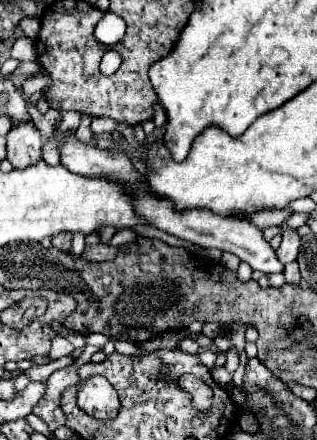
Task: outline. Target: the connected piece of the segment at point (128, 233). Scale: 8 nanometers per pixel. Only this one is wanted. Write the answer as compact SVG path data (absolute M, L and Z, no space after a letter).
M132 229L117 230L112 239L109 241L109 245L121 246L135 241L138 235Z

